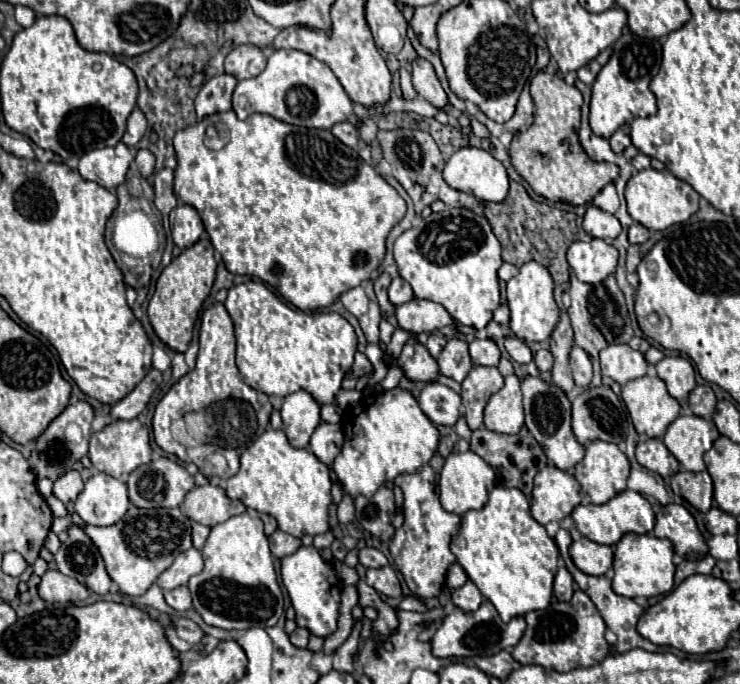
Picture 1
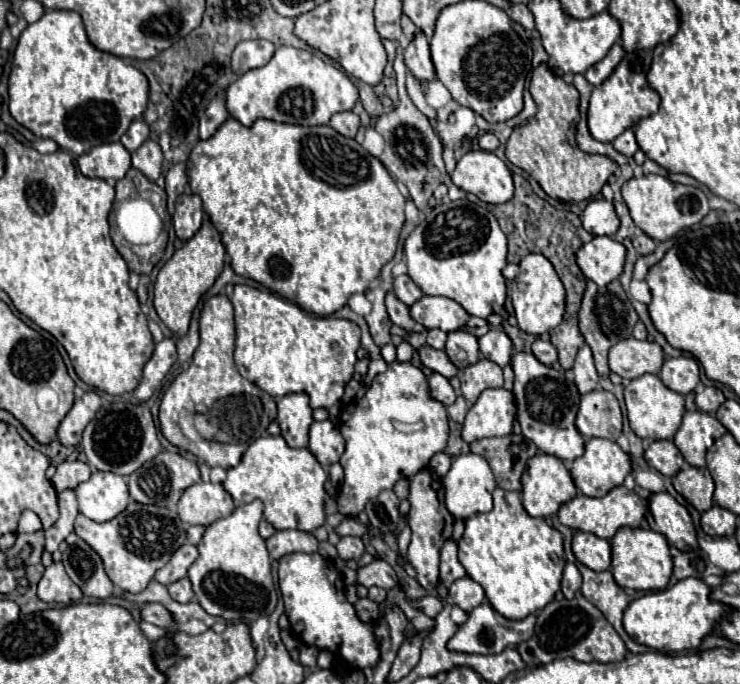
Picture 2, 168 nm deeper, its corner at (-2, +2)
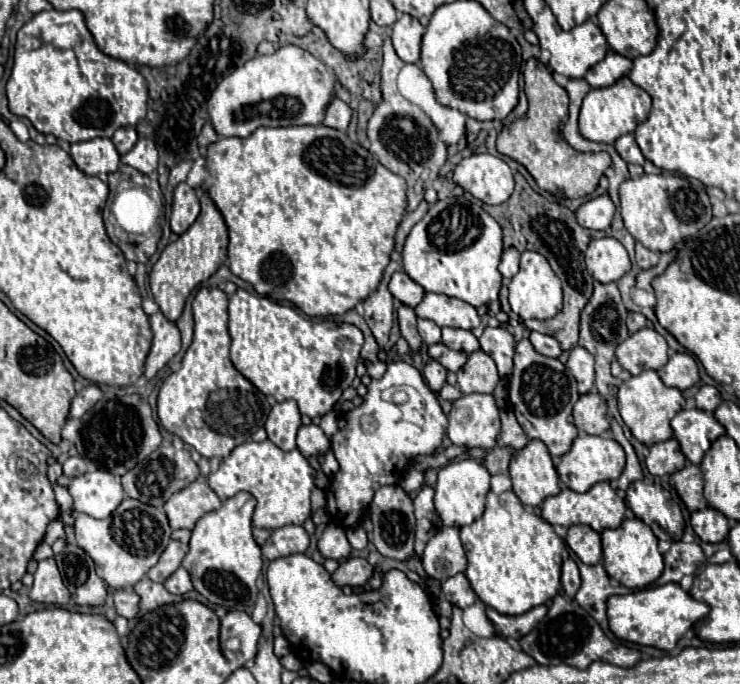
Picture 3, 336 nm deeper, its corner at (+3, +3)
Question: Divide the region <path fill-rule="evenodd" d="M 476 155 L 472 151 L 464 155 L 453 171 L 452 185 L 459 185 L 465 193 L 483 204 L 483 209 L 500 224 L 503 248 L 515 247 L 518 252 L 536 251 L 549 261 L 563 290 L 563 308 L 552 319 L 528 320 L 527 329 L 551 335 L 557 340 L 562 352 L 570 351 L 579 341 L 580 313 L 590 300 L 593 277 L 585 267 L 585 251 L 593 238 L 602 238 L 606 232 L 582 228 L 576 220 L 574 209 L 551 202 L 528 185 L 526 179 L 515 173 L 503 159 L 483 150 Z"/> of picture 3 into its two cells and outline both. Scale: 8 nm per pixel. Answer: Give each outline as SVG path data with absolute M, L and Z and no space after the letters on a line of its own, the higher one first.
M475 150L469 155L464 155L457 163L453 171L452 185L459 185L466 194L479 200L482 204L501 205L512 195L515 189L513 171L503 159L499 159L483 150L480 151L481 153L478 153L478 155L476 155Z
M513 172L515 189L501 205L483 204L483 209L500 224L503 234L503 248L515 247L518 252L536 251L549 261L554 274L560 280L563 290L563 308L552 319L528 320L527 329L551 335L557 340L562 352L570 351L579 341L580 313L590 300L593 291L593 277L585 267L585 251L593 238L602 238L606 232L596 232L582 228L576 220L574 209L551 202L528 185L520 173Z

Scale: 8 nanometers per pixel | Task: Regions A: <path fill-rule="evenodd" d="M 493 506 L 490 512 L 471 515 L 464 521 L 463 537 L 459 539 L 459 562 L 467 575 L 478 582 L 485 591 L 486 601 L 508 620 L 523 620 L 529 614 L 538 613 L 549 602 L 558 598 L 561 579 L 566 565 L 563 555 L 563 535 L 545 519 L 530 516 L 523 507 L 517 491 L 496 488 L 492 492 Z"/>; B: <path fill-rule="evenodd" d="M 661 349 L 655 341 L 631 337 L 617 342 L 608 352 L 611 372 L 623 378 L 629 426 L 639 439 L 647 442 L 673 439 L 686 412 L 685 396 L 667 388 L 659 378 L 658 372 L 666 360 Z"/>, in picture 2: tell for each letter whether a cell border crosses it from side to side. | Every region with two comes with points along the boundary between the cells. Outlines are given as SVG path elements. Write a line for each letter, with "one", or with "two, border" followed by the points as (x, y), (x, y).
A: one
B: two, border (657, 375), (647, 372), (624, 382)

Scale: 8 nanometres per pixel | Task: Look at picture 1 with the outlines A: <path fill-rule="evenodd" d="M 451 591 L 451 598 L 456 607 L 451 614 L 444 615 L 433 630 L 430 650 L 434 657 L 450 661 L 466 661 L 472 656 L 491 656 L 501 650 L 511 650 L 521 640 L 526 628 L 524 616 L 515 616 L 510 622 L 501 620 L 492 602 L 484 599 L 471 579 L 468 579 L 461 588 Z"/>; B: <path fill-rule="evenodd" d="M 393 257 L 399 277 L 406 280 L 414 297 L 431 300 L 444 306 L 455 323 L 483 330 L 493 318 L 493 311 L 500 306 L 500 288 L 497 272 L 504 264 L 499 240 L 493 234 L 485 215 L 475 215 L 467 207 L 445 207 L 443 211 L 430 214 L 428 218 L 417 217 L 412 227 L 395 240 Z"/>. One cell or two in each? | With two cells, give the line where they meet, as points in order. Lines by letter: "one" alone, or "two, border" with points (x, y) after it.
A: two, border (484, 599), (472, 611), (464, 611), (460, 607), (455, 607)
B: one

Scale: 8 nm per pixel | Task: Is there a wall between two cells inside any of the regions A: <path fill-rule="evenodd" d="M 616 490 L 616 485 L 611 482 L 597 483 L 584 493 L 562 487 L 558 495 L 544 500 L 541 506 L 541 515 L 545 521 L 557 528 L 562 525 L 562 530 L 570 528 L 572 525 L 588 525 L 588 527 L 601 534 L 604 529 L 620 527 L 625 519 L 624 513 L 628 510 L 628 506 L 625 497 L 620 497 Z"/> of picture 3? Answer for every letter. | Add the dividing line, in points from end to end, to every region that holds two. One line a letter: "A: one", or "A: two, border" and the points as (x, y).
A: one

